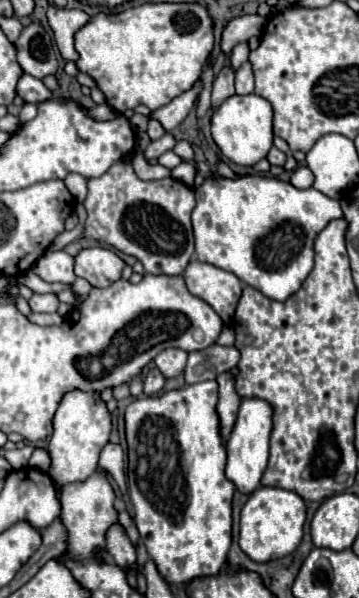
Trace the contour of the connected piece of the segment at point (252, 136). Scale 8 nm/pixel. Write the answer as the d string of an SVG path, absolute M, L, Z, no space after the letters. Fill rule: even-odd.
M258 94L246 96L230 96L226 98L212 114L212 138L220 148L222 156L240 164L240 166L254 166L258 160L266 158L272 146L272 106L266 98Z

